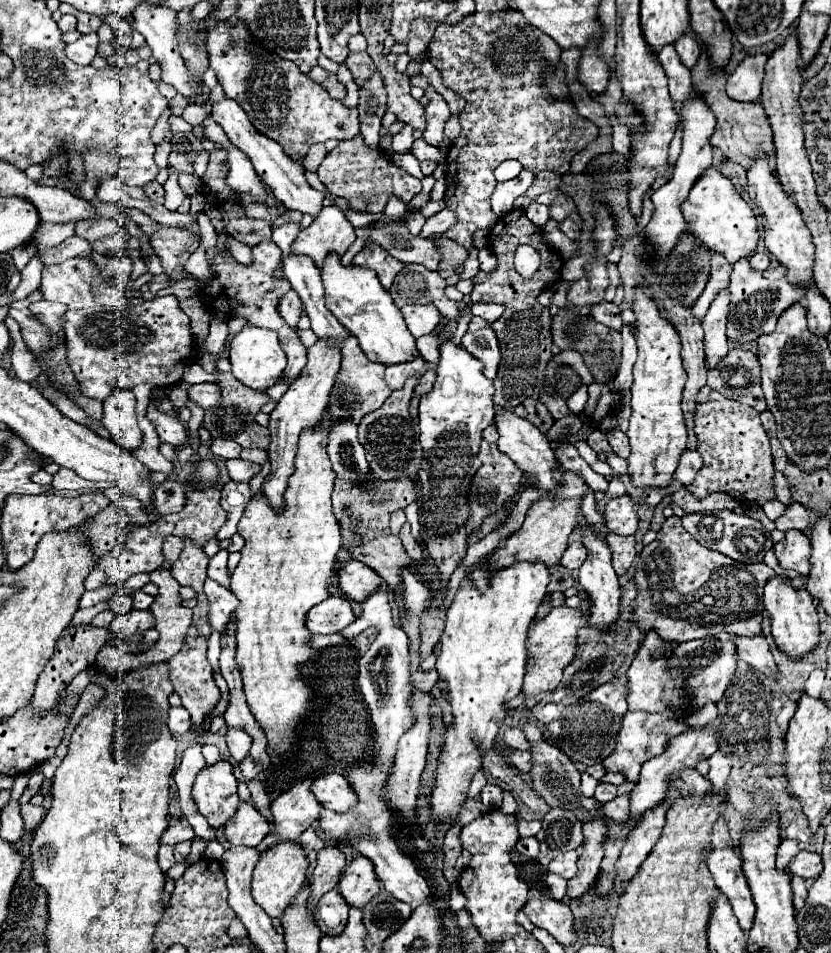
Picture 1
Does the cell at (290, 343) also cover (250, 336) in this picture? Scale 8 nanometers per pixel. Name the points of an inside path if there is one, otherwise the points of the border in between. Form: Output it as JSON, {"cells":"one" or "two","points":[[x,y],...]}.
{"cells":"two","points":[[246,326],[262,327],[277,332],[281,349],[287,355],[288,363],[286,372],[284,372],[286,380]]}

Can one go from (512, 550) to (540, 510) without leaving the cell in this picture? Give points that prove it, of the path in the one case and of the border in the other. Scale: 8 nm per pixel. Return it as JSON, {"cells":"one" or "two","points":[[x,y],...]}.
{"cells":"one","points":[[531,533]]}

